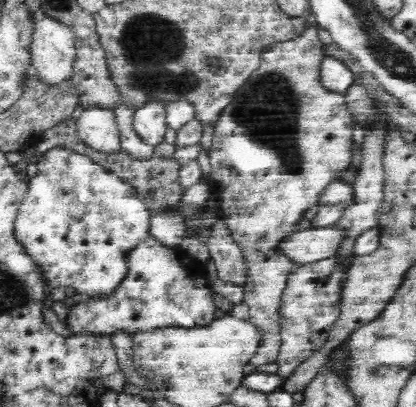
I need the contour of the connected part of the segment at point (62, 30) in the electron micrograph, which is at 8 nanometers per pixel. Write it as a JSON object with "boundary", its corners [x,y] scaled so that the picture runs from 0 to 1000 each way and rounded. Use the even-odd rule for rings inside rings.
{"boundary":[[[99,39],[82,57],[77,101],[72,101],[70,128],[75,135],[75,162],[96,187],[96,197],[115,206],[144,206],[175,187],[173,160],[178,157],[178,88],[171,69],[115,39]]]}

